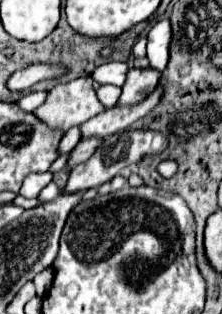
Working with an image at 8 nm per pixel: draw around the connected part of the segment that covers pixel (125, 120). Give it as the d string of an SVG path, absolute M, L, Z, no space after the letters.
M157 87L145 101L141 101L139 105L133 107L115 107L105 111L103 115L97 115L89 121L85 121L79 129L81 129L81 137L89 139L89 137L97 137L97 139L105 139L107 135L113 135L117 131L127 129L131 123L135 123L137 119L145 117L159 101L161 97L161 87Z

